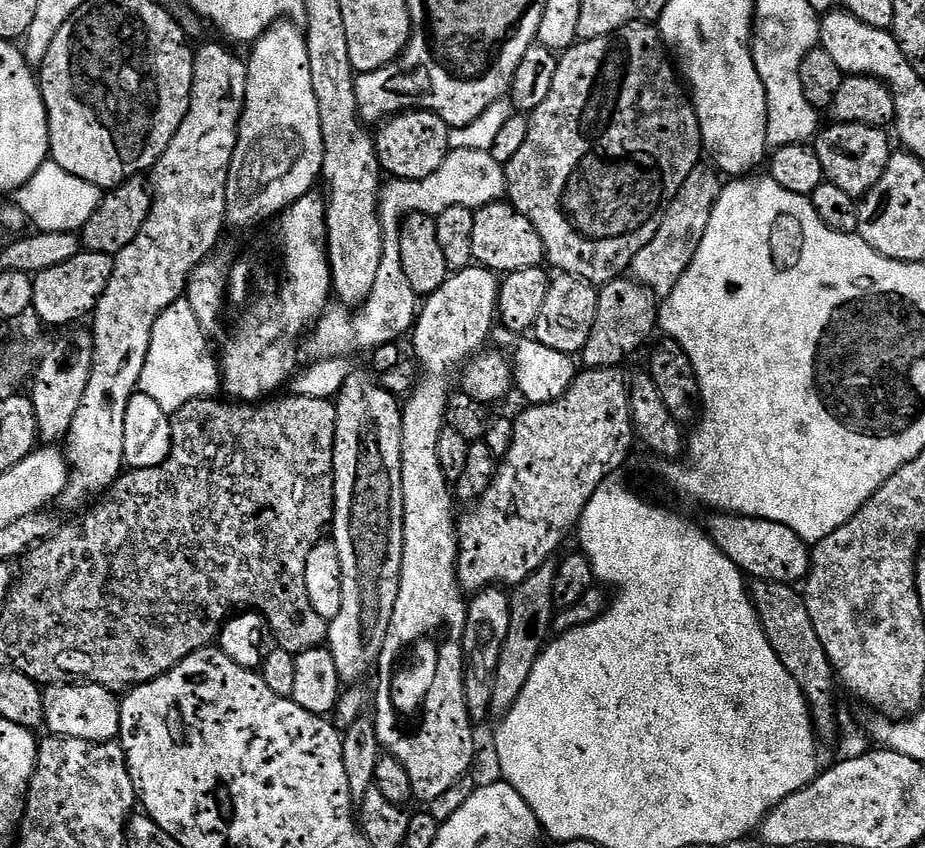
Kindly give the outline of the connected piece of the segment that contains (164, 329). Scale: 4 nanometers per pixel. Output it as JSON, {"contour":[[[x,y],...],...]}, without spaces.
{"contour":[[[182,295],[159,315],[151,331],[150,350],[140,371],[137,389],[160,408],[161,413],[174,414],[182,406],[198,399],[215,397],[222,386],[220,366],[210,350],[203,323],[192,310],[187,295]]]}

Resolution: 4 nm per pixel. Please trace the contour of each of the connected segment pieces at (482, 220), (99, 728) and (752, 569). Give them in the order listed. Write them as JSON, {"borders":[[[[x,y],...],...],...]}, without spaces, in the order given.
{"borders":[[[[497,200],[477,209],[473,216],[475,220],[471,252],[472,259],[477,265],[489,268],[497,274],[507,274],[545,265],[544,260],[548,246],[528,216],[517,211],[515,205]]],[[[67,682],[47,685],[43,693],[44,724],[51,735],[95,744],[113,743],[119,737],[122,702],[103,684]]],[[[716,514],[712,522],[707,524],[706,531],[718,547],[723,550],[725,556],[732,559],[740,567],[741,572],[749,577],[767,578],[778,584],[796,586],[807,577],[812,567],[809,545],[797,534],[795,528],[787,528],[774,523],[772,520],[757,520],[754,516],[741,516],[739,514]]]]}

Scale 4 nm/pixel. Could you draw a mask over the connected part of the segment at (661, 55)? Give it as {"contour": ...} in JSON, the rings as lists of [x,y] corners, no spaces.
{"contour":[[[633,27],[628,30],[633,32],[625,31],[624,37],[611,41],[614,50],[610,50],[607,56],[614,60],[614,66],[626,76],[626,86],[622,94],[622,112],[604,112],[606,126],[612,126],[604,138],[604,150],[614,156],[654,154],[664,166],[668,180],[666,194],[668,198],[675,199],[690,172],[702,164],[700,156],[704,143],[700,137],[700,117],[696,115],[659,35],[655,31],[647,32],[644,28],[647,27]]]}

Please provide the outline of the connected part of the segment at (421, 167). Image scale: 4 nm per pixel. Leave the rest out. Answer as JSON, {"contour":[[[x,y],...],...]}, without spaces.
{"contour":[[[410,110],[410,113],[388,123],[376,136],[377,156],[381,169],[393,178],[424,180],[439,170],[451,149],[450,127],[441,117],[429,110]]]}

